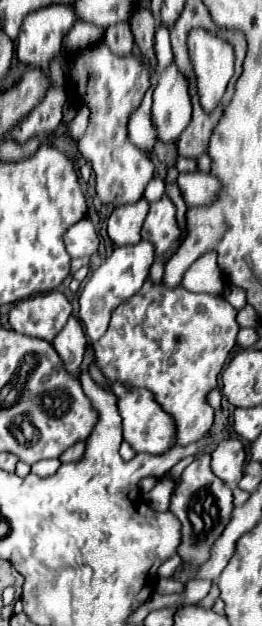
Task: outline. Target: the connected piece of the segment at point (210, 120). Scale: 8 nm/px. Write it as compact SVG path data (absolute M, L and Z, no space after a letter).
M191 96L191 102L193 102L193 118L177 140L177 152L179 152L179 156L185 156L185 158L197 158L207 150L209 136L211 136L213 128L217 126L217 122L223 114L223 108L225 108L221 102L221 106L217 110L207 114L201 110L197 96Z

